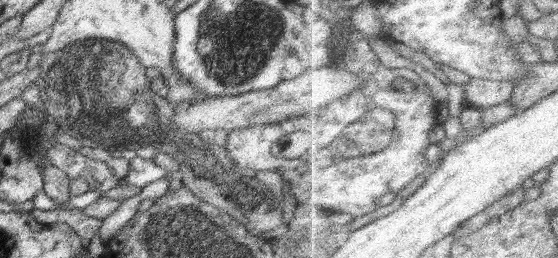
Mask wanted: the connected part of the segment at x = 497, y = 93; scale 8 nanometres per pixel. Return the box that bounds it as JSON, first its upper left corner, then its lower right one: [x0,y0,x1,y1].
[465,78,516,110]

